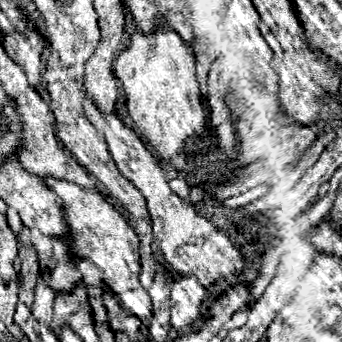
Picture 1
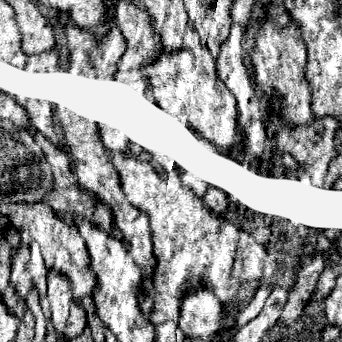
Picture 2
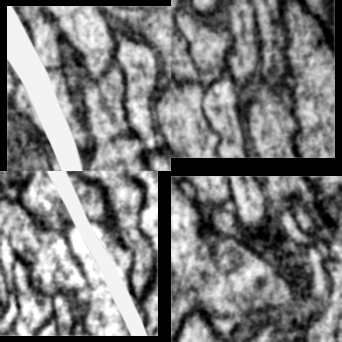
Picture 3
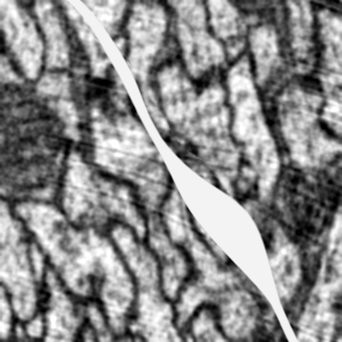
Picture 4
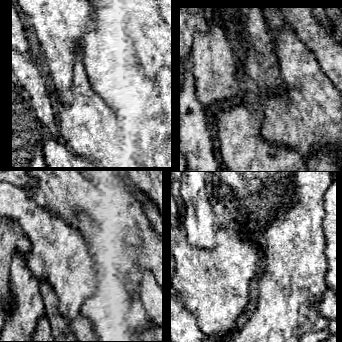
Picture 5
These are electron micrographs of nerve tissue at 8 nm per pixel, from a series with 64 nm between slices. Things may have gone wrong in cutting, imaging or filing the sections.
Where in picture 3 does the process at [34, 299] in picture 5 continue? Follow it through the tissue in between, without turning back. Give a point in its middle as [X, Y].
[34, 311]

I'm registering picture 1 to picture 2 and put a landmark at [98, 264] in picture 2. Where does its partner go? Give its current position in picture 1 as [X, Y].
[95, 239]

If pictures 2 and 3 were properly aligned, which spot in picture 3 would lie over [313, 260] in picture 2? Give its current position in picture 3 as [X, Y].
[319, 279]

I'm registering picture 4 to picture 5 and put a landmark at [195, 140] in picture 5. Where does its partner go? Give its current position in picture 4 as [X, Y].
[254, 141]

